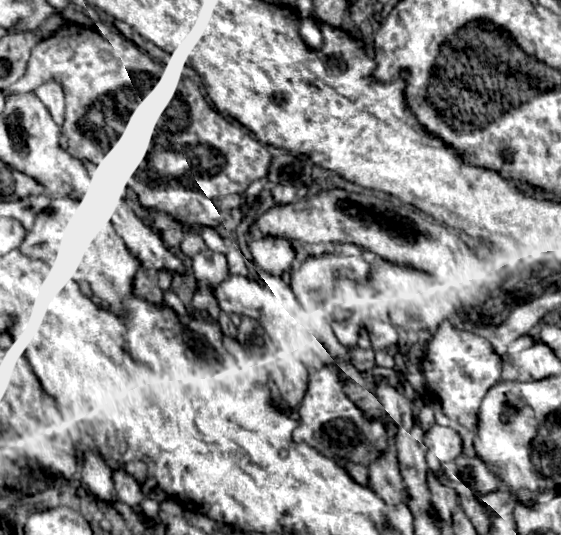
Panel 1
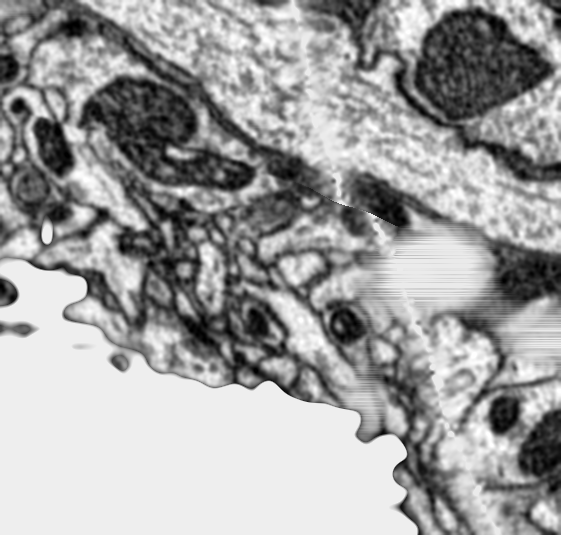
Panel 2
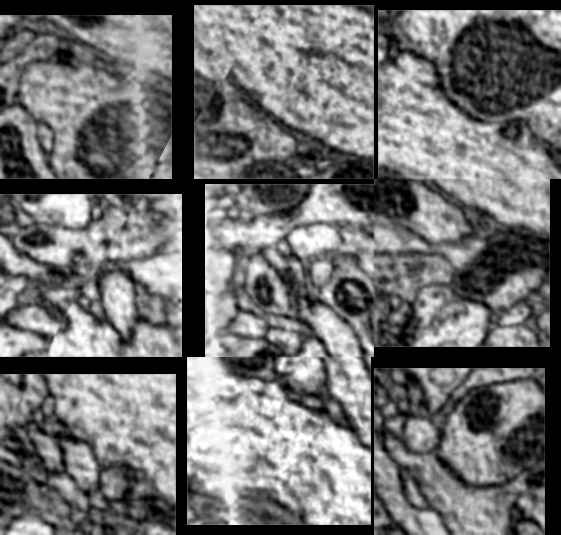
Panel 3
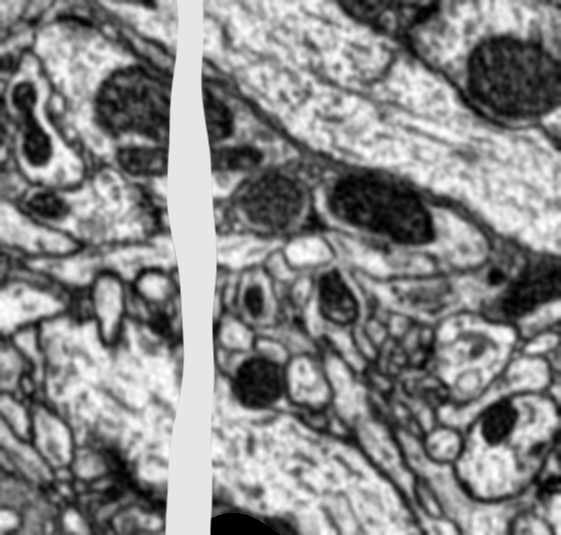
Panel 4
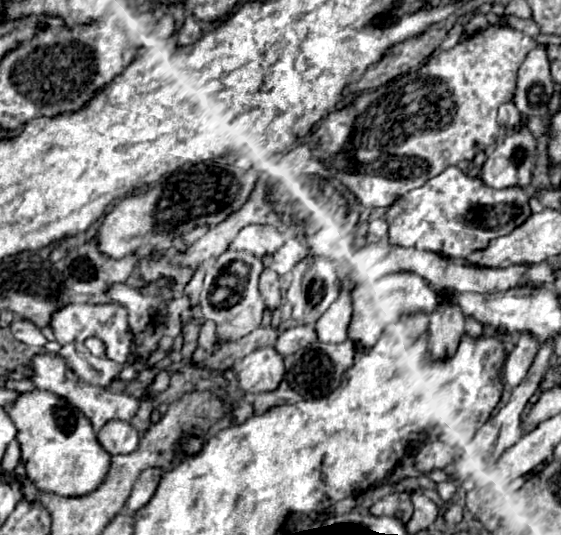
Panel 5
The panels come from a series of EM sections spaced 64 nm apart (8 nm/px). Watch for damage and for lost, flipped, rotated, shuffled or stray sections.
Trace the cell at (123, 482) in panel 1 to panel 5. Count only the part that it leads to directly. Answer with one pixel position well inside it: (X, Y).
(501, 431)

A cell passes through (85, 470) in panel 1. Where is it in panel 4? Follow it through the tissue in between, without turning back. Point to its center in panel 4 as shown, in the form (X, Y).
(12, 410)

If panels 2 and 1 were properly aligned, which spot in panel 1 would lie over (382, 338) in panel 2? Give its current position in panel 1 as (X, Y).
(374, 318)

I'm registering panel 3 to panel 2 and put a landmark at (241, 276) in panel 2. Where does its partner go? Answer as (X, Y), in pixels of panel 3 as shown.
(247, 250)

